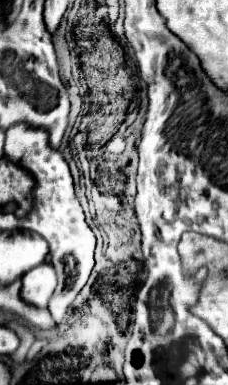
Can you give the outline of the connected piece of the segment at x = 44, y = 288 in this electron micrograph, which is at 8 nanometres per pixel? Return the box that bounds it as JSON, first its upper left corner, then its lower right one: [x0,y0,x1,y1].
[21,262,57,308]

